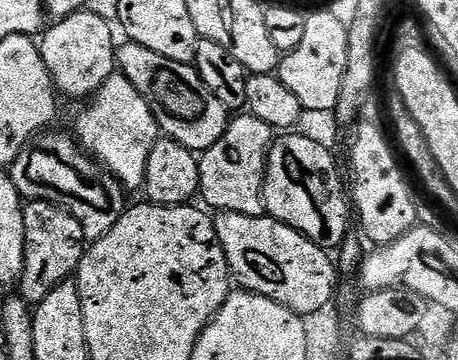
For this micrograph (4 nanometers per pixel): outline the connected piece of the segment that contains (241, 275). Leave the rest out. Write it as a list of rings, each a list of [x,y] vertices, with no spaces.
[[[234,211],[217,212],[213,225],[228,259],[230,275],[240,289],[271,298],[303,318],[332,303],[339,280],[336,263],[328,251],[297,230],[267,214],[253,216]]]

